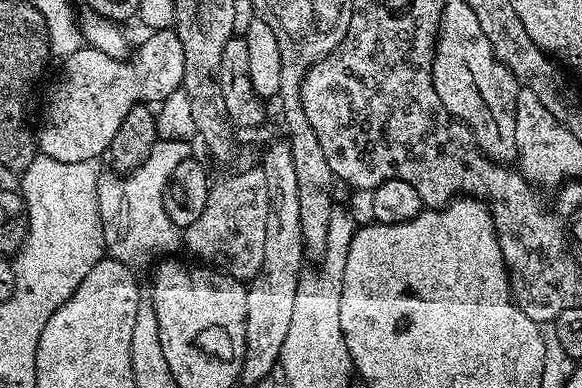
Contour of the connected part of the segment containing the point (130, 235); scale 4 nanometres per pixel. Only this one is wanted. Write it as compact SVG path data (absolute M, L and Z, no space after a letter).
M156 141L155 146L149 152L149 160L145 160L132 174L122 175L118 172L104 173L97 184L97 206L101 216L101 232L103 233L103 249L110 257L119 262L136 264L151 258L154 254L159 256L171 256L178 246L181 246L181 230L169 220L169 212L165 212L165 184L169 176L173 176L173 168L181 164L181 160L192 157L192 143Z

